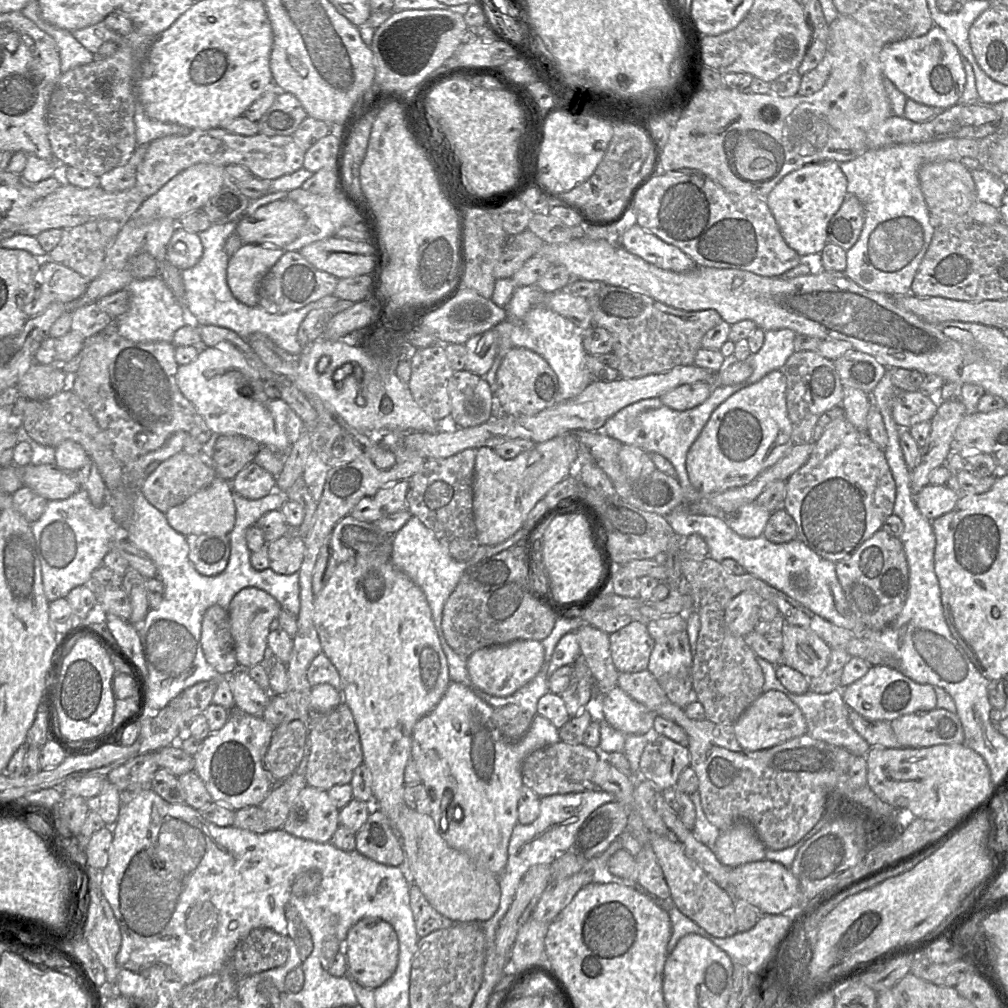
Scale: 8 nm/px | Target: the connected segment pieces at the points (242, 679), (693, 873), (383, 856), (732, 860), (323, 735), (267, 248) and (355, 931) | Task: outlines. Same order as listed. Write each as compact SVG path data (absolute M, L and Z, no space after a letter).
M242 667L225 676L228 677L235 706L254 717L263 717L272 695L270 691L262 689Z
M650 832L649 839L669 887L672 905L715 937L725 938L737 933L735 898L731 893L719 887L678 844L654 832Z
M378 808L371 809L355 839L355 850L363 856L384 865L405 865L405 853L397 833L388 817Z
M737 822L730 828L720 831L713 852L724 866L734 868L765 858L766 847L750 823Z
M342 702L327 713L310 709L308 726L310 750L304 774L307 786L327 791L335 785L350 783L355 769L363 763L363 753L349 707Z
M244 244L228 264L227 282L234 297L247 306L257 306L262 278L285 252L275 245Z
M365 917L348 931L342 944L347 959L347 975L361 986L375 990L383 985L395 972L398 963L399 943L393 927L377 917Z

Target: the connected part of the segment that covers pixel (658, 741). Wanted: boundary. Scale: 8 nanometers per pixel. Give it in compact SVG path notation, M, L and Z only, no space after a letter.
M652 733L639 762L639 776L652 782L659 790L675 787L681 772L690 766L688 747L674 742L670 738Z

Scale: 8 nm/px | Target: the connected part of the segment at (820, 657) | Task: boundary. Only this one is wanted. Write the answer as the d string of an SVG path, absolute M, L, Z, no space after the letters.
M785 624L782 632L782 664L808 679L818 677L827 667L832 648L815 633Z

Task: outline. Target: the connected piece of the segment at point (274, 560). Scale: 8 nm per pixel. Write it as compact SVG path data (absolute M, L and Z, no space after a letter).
M296 532L268 543L269 567L281 575L299 572L305 556L304 540Z

